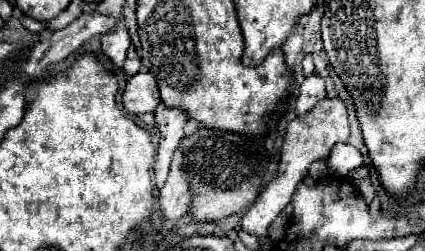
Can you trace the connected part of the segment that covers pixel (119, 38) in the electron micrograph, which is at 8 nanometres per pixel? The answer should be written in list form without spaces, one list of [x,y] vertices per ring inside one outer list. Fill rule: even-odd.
[[[119,27],[111,33],[101,35],[101,51],[103,51],[103,55],[109,57],[109,61],[115,67],[123,65],[129,45],[131,45],[131,39],[129,39],[129,33],[127,33],[125,27]]]

